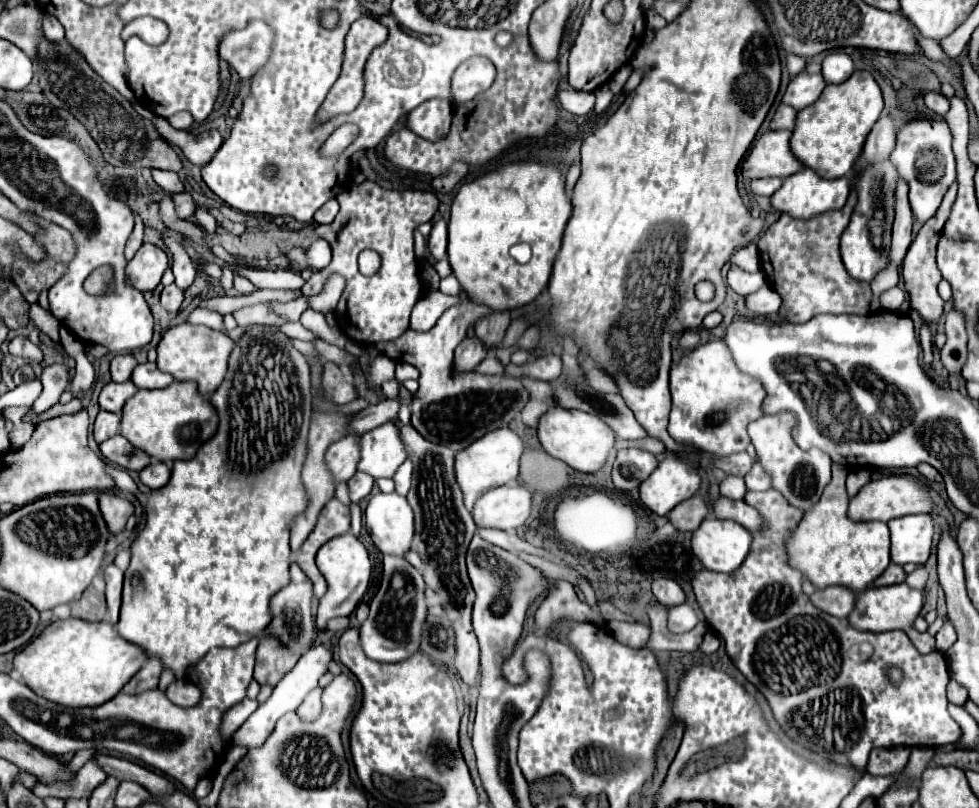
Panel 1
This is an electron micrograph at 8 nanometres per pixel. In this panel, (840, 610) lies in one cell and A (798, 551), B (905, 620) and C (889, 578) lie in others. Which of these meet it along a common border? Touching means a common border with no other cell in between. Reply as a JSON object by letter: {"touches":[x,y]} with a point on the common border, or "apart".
{"A":{"touches":[838,585]},"B":{"touches":[853,606]},"C":"apart"}

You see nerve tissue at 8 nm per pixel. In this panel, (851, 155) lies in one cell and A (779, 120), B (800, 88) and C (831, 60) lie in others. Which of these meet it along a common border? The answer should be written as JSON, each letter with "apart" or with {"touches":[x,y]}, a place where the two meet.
{"A":{"touches":[795,121]},"B":{"touches":[815,101]},"C":{"touches":[843,81]}}

